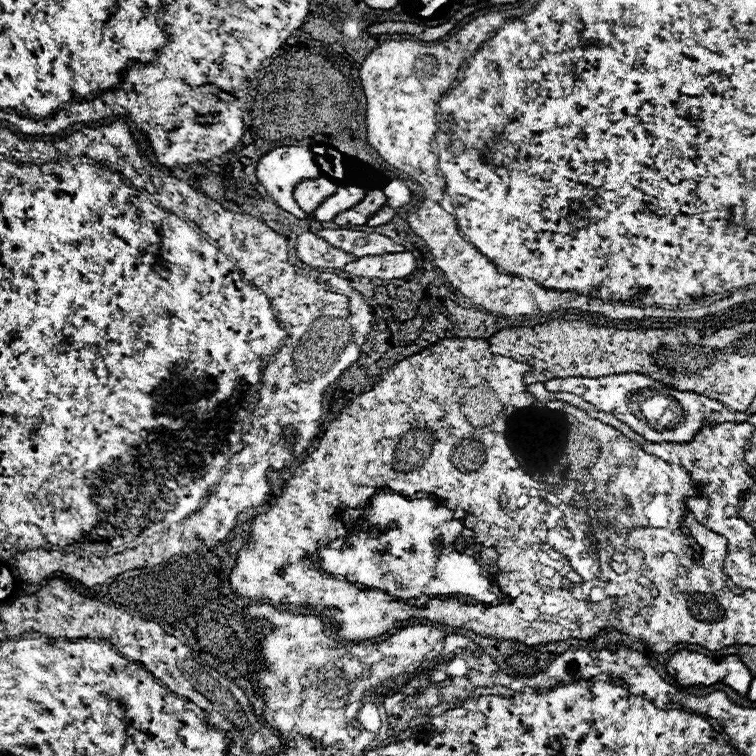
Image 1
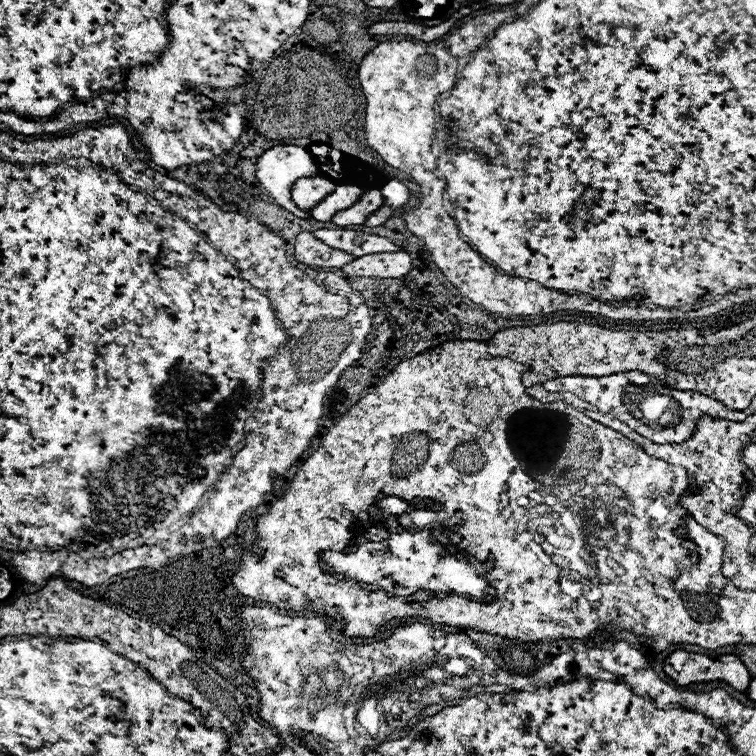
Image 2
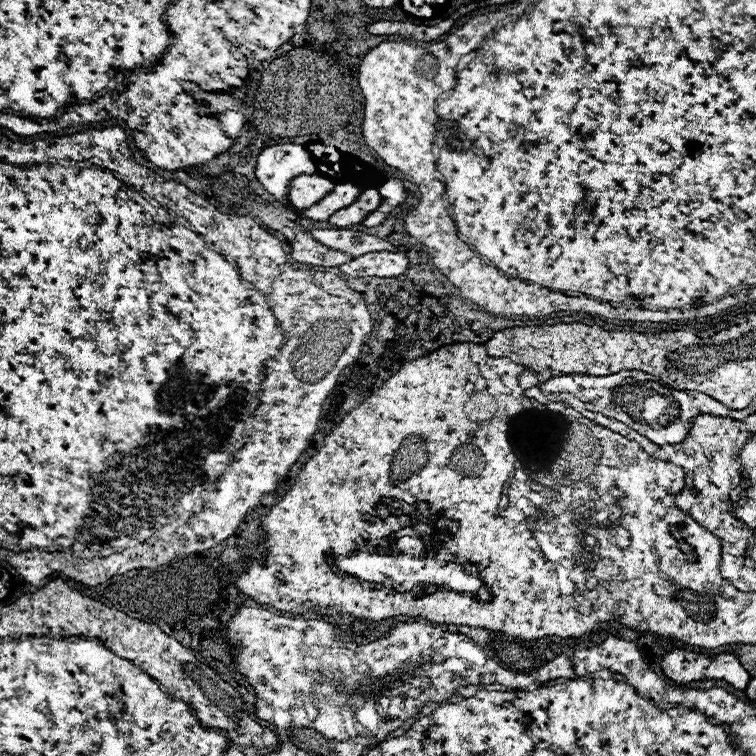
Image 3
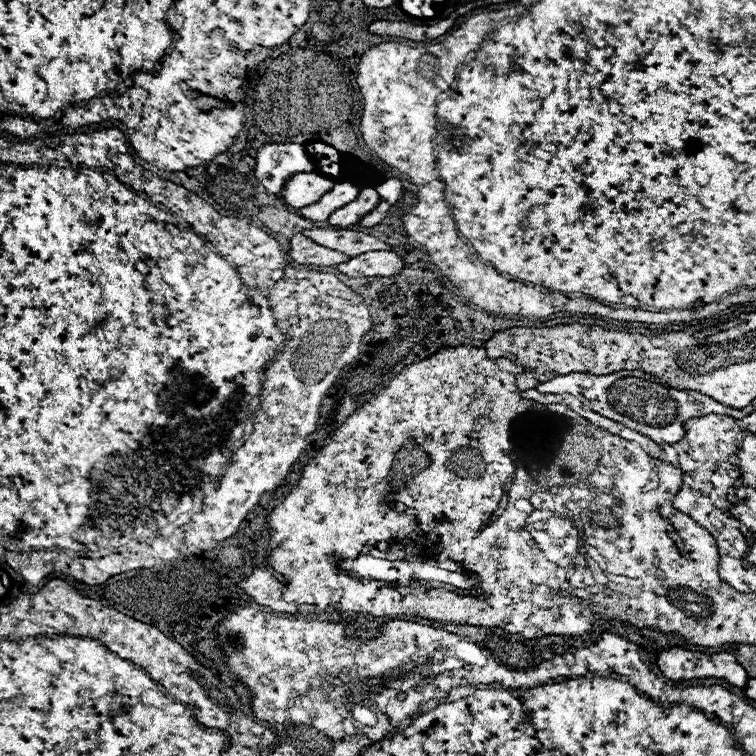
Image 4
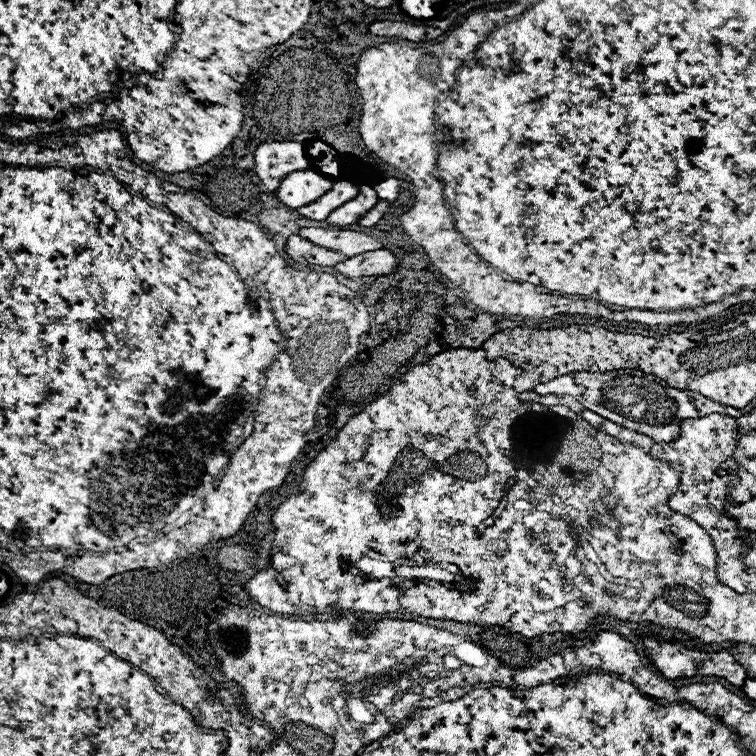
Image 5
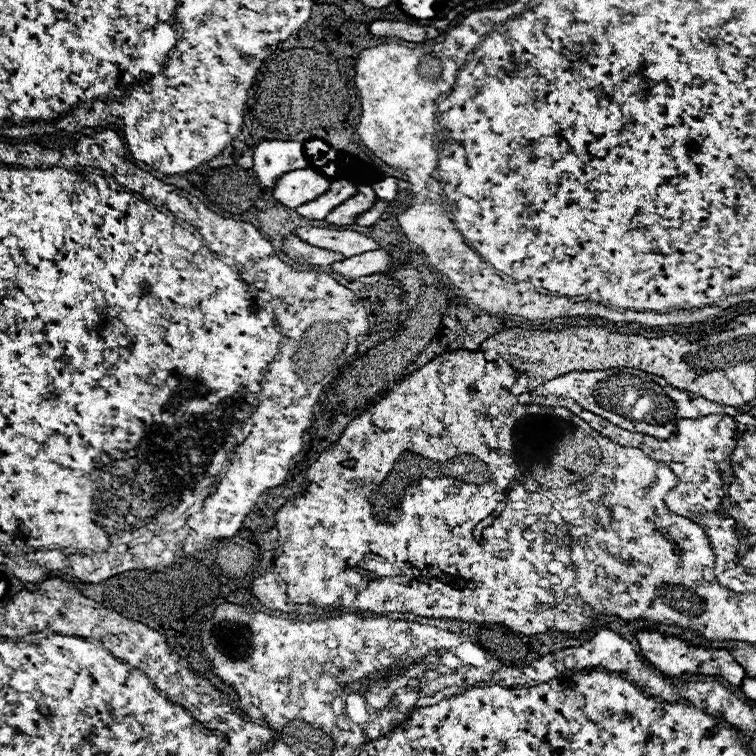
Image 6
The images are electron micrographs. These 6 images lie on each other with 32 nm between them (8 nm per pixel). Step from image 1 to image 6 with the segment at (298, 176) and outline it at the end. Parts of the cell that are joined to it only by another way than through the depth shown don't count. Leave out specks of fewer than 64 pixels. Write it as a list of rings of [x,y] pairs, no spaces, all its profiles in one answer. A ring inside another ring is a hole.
[[[262,140],[254,148],[254,172],[266,188],[272,188],[278,176],[302,168],[308,168],[308,160],[300,142]]]

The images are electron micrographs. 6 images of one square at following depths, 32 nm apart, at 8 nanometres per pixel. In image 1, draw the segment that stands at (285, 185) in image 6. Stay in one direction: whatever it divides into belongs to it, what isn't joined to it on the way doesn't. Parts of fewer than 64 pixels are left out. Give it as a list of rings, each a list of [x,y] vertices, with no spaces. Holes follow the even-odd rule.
[[[324,176],[314,180],[300,180],[294,188],[294,200],[306,214],[312,214],[314,208],[318,208],[322,200],[326,200],[326,196],[334,194],[334,190],[336,190],[336,184]]]

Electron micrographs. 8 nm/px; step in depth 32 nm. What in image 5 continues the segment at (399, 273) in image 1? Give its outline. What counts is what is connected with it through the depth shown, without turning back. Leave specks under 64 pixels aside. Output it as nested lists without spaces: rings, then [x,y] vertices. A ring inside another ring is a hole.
[[[374,250],[374,252],[364,252],[358,256],[352,256],[344,262],[334,264],[334,270],[344,274],[346,278],[362,278],[362,276],[386,276],[394,272],[396,268],[396,258],[388,250]]]

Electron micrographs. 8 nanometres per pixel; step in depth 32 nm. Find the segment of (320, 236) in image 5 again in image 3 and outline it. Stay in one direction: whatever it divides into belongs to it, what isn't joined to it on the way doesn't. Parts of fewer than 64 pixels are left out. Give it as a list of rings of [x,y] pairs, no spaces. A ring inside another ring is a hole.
[[[316,228],[316,230],[310,230],[310,236],[318,240],[320,244],[350,256],[362,256],[366,252],[384,252],[384,250],[394,252],[396,250],[390,242],[378,236],[370,236],[356,230],[344,230],[344,228],[328,228],[328,230]]]

